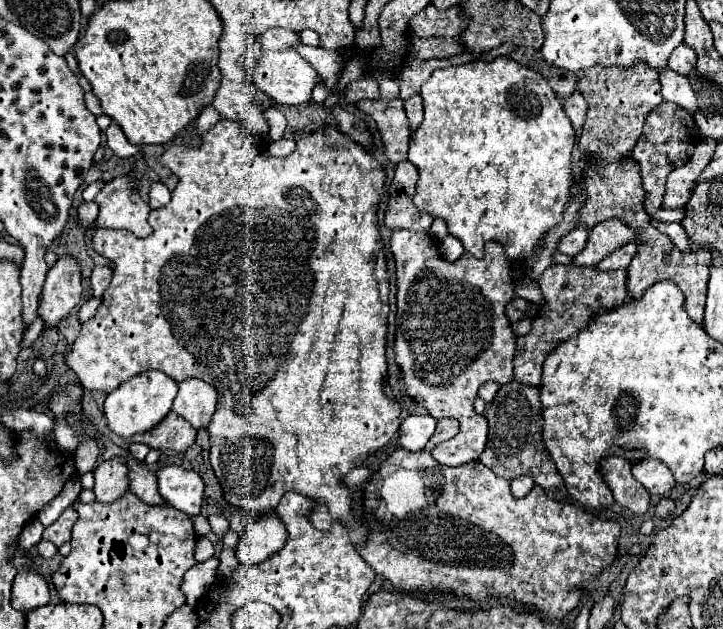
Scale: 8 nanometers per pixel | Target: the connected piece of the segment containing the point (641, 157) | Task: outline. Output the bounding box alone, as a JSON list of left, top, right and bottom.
[630,102,702,222]

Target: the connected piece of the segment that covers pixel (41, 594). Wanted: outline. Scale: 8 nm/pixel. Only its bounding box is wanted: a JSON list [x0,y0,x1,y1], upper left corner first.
[12,570,50,612]

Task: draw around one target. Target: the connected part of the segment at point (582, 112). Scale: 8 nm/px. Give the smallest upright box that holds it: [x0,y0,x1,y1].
[562,90,588,134]

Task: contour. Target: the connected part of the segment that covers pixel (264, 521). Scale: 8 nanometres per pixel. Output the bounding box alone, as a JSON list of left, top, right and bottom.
[236,512,286,566]

